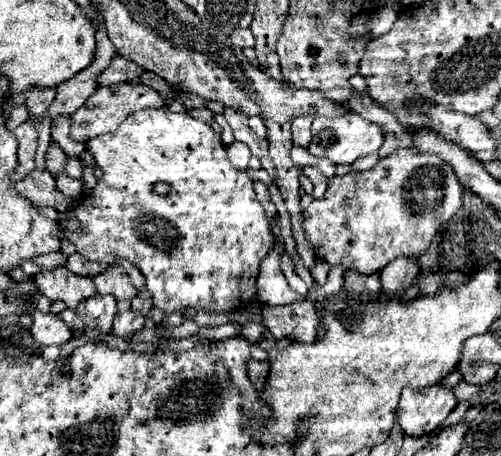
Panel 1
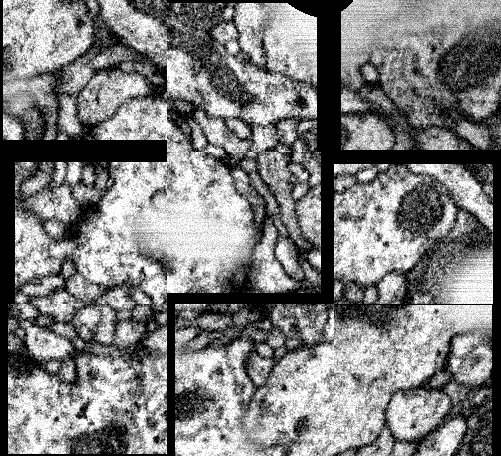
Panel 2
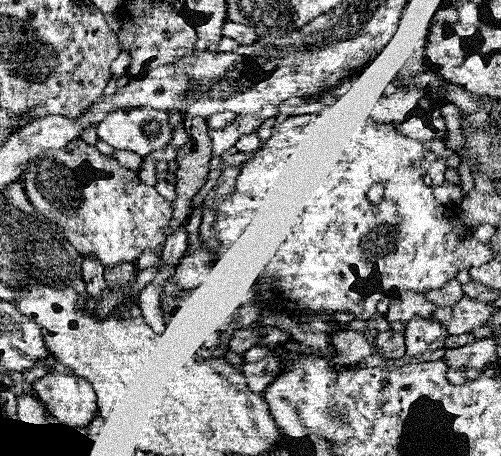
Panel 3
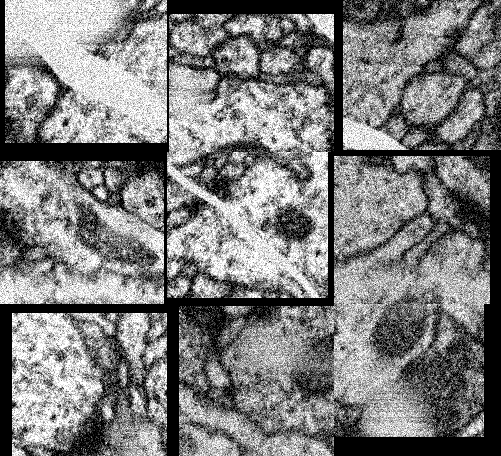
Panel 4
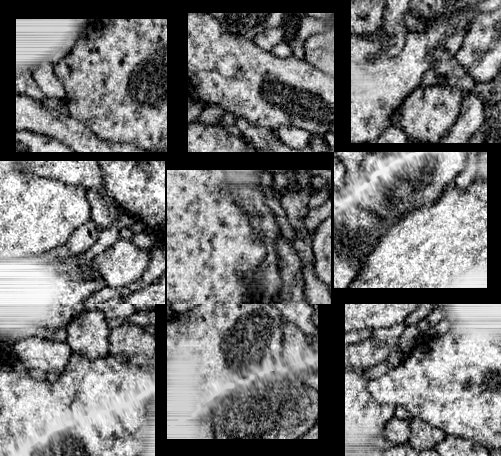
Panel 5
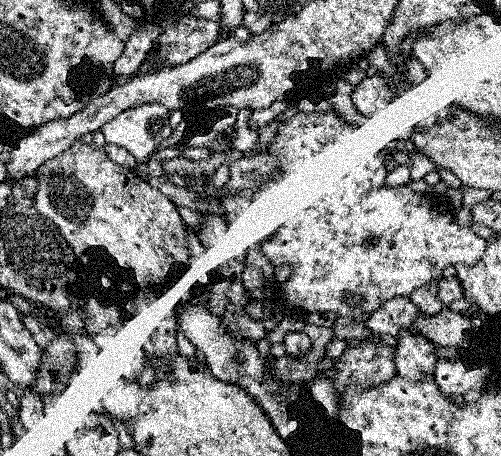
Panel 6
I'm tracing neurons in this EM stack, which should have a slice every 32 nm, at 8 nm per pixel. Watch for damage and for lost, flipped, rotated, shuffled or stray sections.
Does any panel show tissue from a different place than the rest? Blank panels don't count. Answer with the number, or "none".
none

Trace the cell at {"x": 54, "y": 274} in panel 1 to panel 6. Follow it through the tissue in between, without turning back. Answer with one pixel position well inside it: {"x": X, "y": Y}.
{"x": 450, "y": 327}

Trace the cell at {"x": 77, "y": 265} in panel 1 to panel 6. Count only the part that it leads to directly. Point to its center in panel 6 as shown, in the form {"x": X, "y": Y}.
{"x": 426, "y": 298}

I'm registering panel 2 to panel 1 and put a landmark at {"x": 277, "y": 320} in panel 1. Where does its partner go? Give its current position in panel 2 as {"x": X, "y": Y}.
{"x": 291, "y": 319}

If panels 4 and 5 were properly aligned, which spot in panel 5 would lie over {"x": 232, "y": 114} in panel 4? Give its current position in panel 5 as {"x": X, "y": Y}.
{"x": 76, "y": 396}

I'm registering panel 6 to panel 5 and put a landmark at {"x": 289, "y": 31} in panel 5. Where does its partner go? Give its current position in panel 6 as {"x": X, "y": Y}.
{"x": 233, "y": 13}

